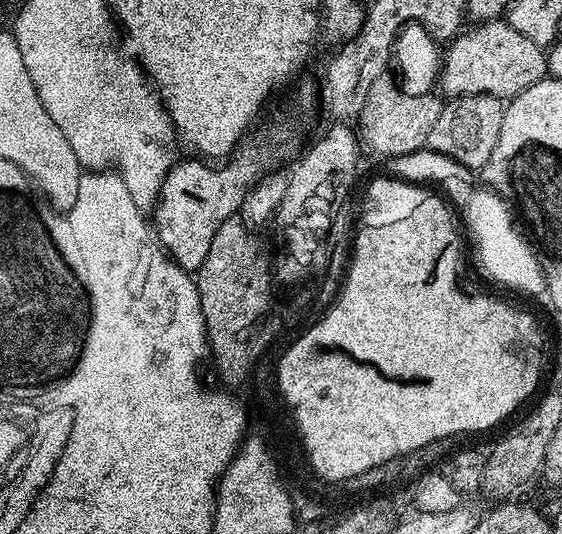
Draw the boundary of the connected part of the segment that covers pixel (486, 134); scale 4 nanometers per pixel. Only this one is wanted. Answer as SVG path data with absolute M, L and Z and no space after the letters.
M461 95L448 98L441 109L440 117L433 124L433 129L429 130L425 147L444 154L445 157L452 158L453 161L460 162L467 168L481 169L493 153L493 149L497 145L497 137L501 137L501 121L504 110L504 100L497 99L492 95Z

